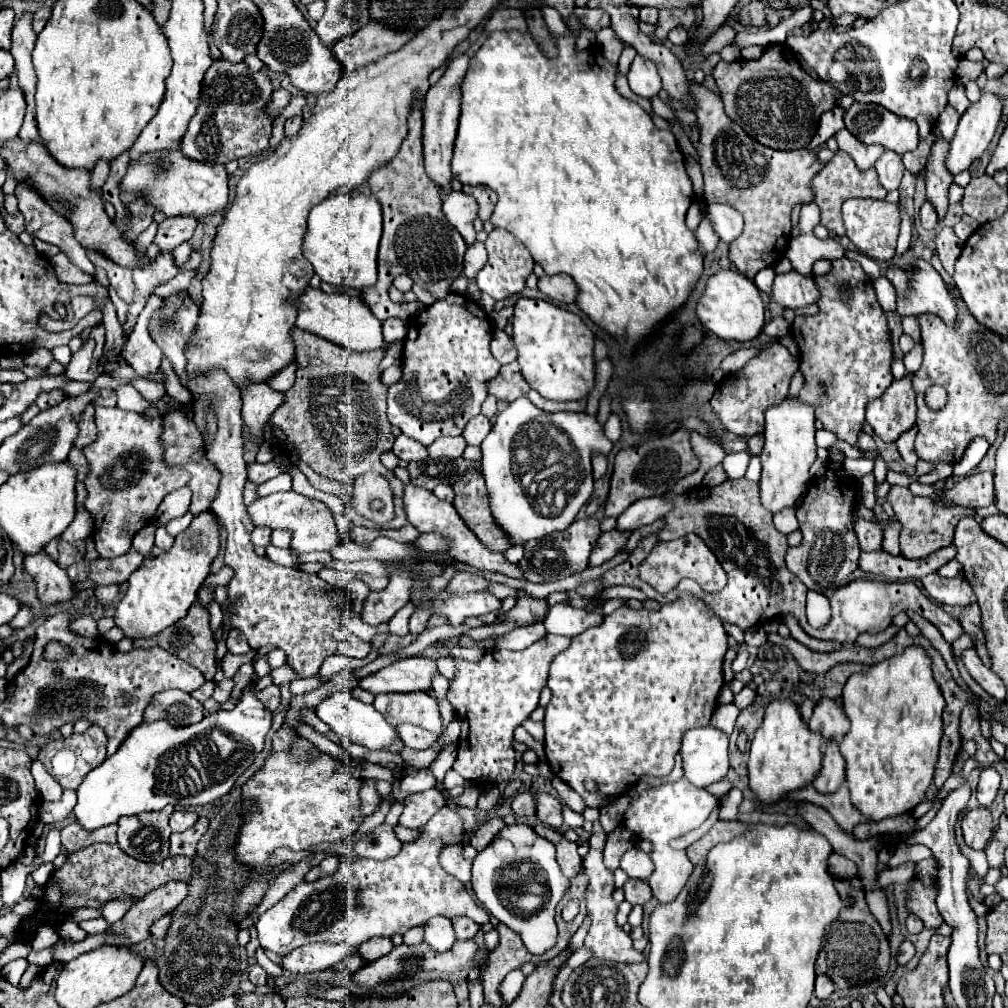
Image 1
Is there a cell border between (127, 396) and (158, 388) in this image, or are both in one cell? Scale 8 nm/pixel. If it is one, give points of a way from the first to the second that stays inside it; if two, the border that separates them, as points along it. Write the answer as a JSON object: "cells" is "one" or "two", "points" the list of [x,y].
{"cells":"two","points":[[130,383],[131,386],[135,388],[135,390],[138,390],[138,392],[142,394],[145,400],[148,400],[148,402],[150,402],[153,405]]}

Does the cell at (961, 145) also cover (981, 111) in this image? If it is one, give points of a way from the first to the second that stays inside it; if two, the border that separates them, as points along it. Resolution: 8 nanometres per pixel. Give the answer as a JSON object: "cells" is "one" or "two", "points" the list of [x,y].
{"cells":"one","points":[[964,139]]}

